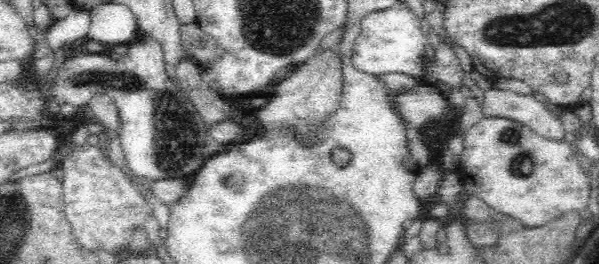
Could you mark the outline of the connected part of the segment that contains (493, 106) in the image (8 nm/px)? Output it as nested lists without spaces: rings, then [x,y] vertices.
[[[493,87],[485,91],[483,115],[513,119],[529,127],[543,139],[551,141],[563,141],[567,133],[561,125],[561,119],[549,115],[547,107],[543,105],[543,99],[535,99],[531,95],[519,95],[513,91],[501,91]]]

